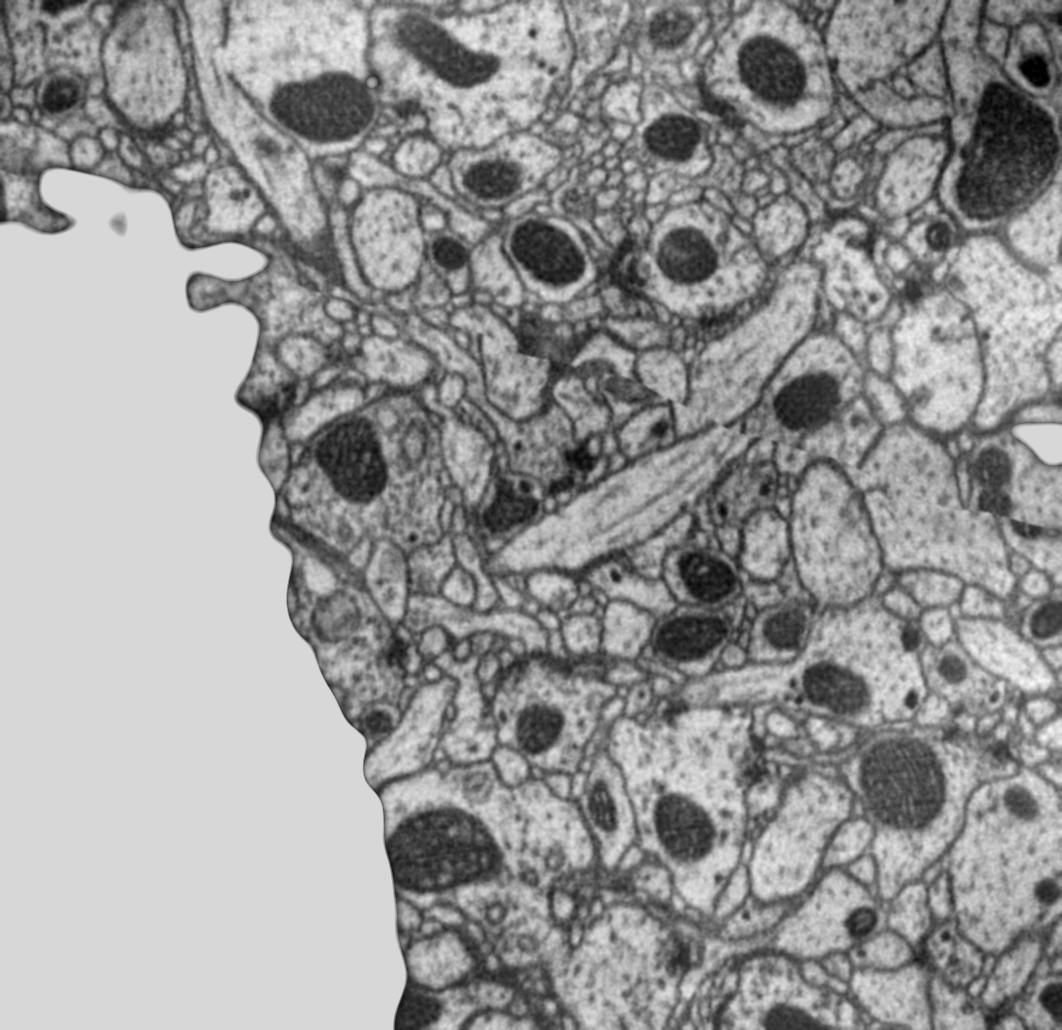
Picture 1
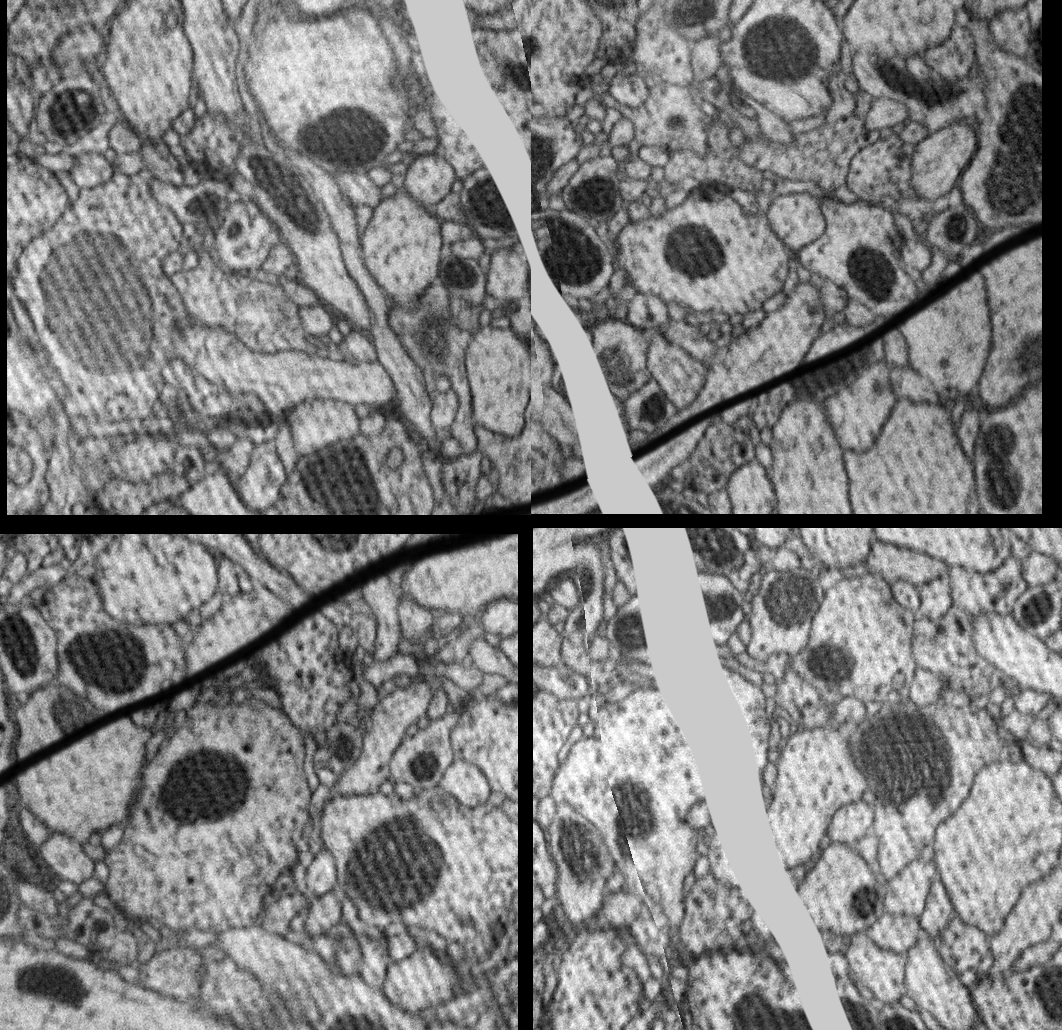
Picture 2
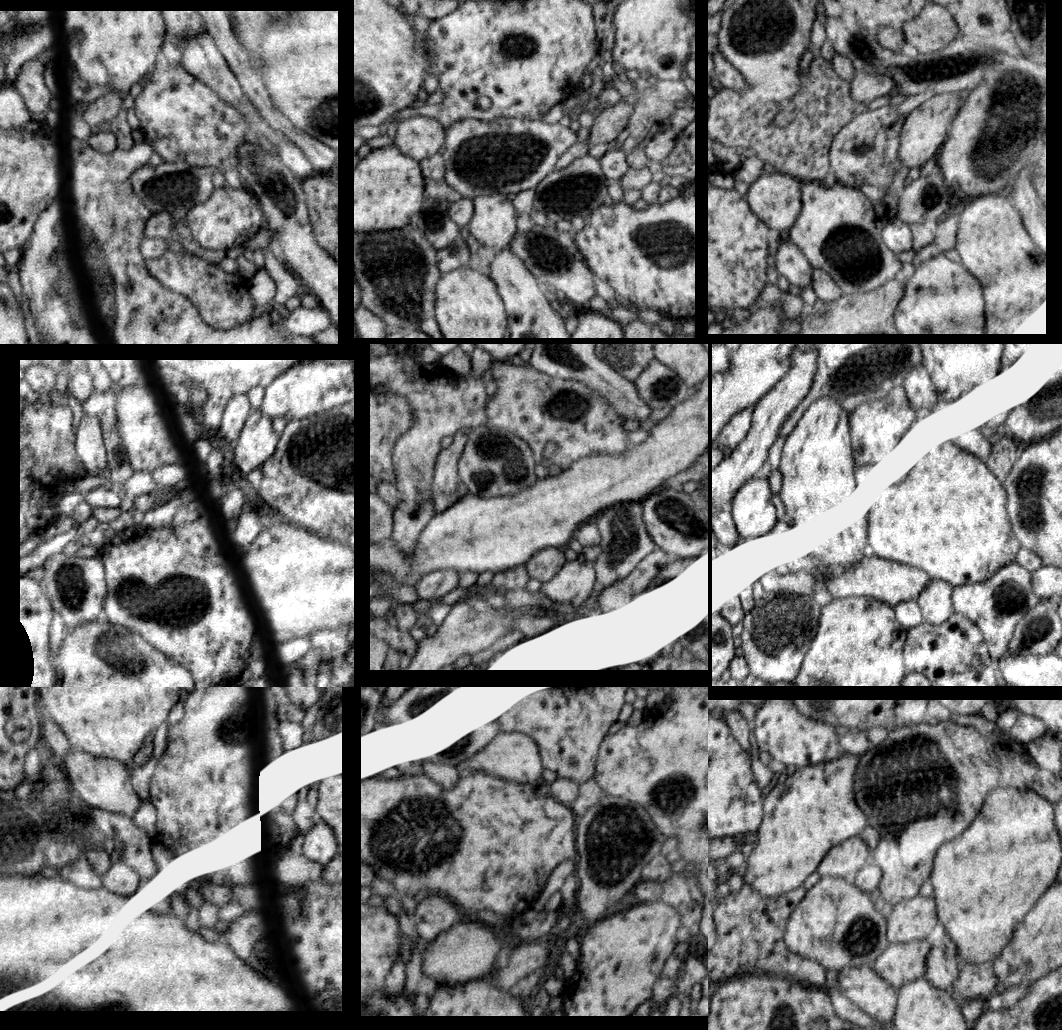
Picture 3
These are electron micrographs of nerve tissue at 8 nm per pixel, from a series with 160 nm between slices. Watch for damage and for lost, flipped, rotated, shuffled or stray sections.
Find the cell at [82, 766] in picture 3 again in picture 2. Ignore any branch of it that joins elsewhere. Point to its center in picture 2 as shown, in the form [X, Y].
[63, 854]

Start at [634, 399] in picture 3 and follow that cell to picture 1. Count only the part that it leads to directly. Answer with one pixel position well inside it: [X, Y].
[591, 417]

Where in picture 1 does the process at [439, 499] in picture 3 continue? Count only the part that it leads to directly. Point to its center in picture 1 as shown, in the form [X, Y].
[429, 564]

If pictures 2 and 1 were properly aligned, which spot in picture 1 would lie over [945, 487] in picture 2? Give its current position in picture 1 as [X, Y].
[976, 519]

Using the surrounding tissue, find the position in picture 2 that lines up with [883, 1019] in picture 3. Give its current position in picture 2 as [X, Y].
[890, 983]

